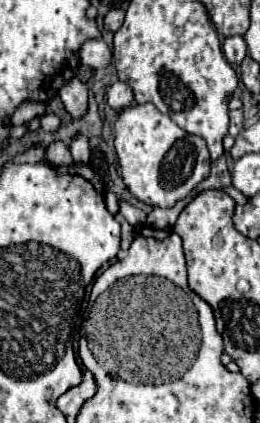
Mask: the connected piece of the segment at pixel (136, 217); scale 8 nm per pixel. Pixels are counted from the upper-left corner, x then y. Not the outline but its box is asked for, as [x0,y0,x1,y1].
[119,200,147,230]

